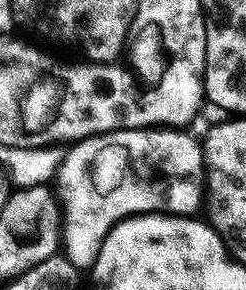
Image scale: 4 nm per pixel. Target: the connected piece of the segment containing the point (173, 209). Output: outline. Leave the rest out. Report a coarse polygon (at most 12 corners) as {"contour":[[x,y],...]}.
{"contour":[[181,128],[72,143],[55,171],[63,257],[116,222],[193,216],[203,146]]}

